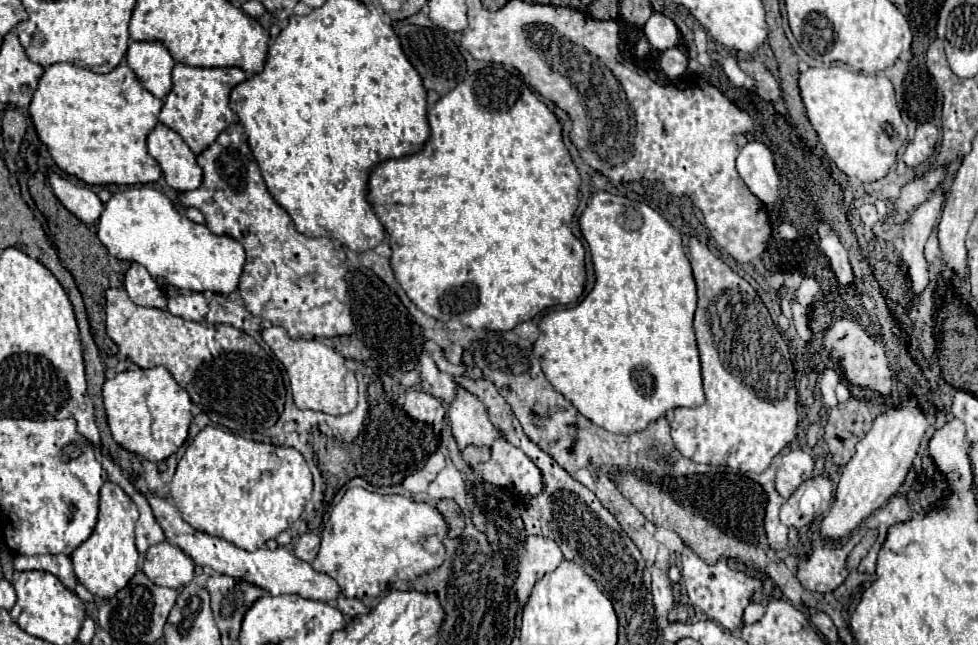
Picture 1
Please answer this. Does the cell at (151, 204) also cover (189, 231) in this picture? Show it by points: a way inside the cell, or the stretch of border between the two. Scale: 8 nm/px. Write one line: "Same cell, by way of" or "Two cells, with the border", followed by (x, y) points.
Same cell, by way of (184, 229)

